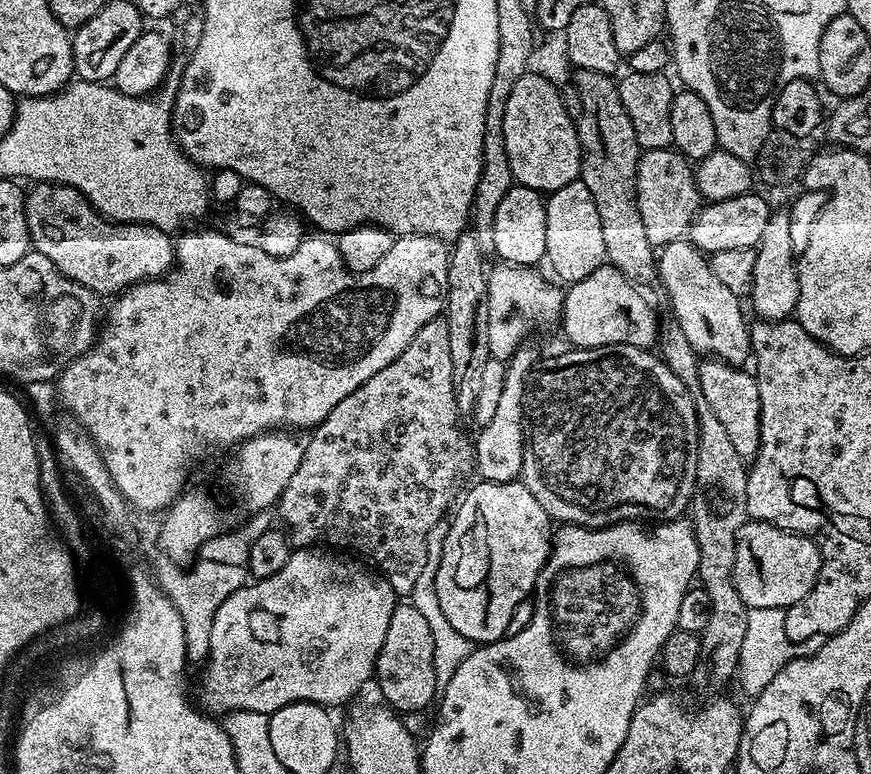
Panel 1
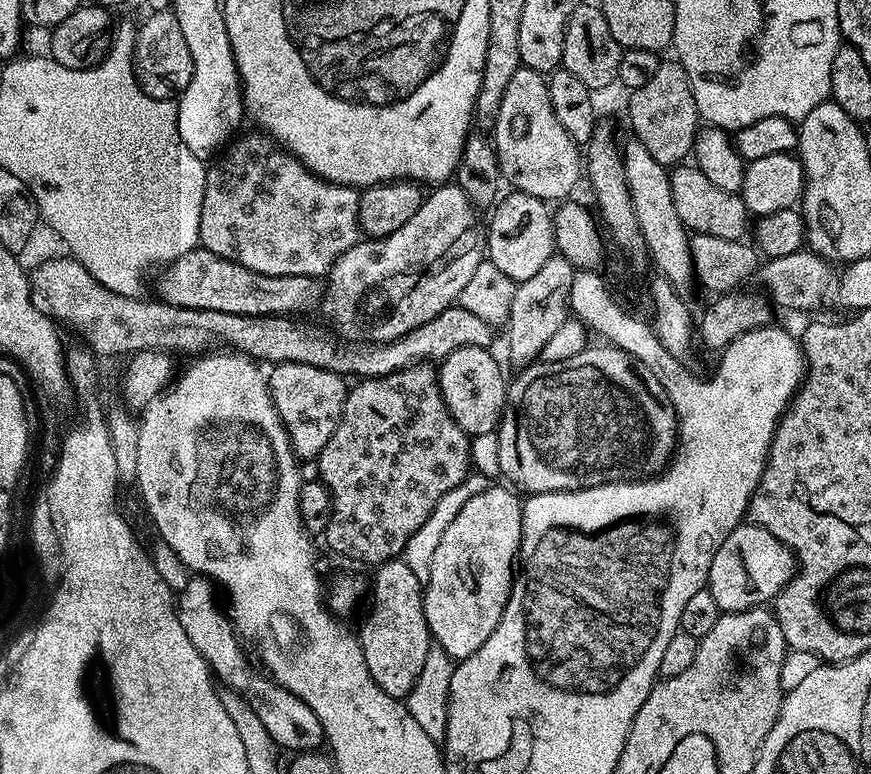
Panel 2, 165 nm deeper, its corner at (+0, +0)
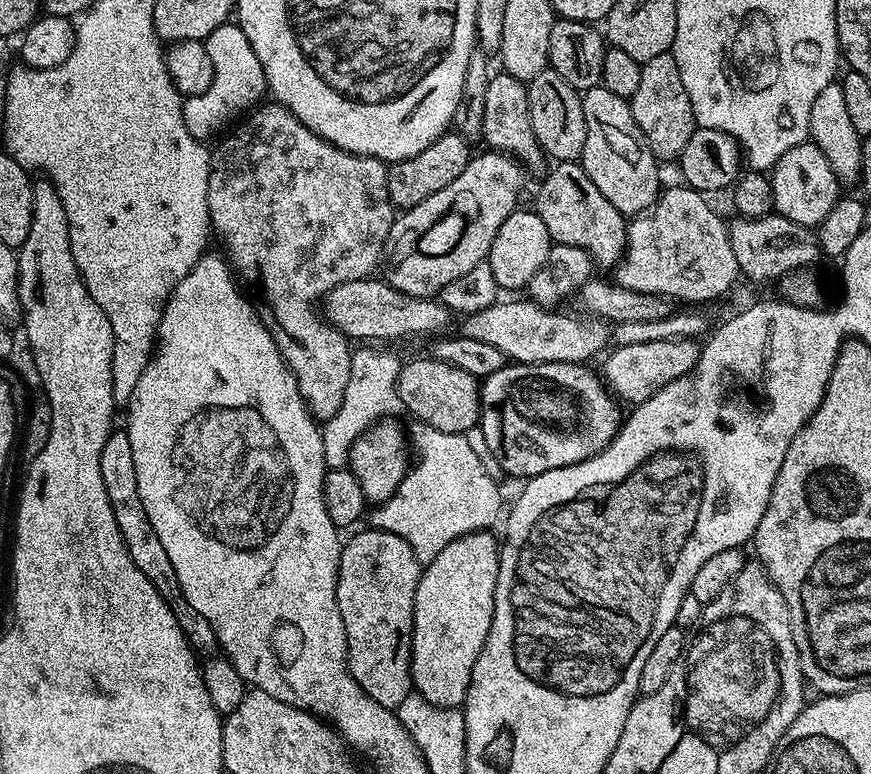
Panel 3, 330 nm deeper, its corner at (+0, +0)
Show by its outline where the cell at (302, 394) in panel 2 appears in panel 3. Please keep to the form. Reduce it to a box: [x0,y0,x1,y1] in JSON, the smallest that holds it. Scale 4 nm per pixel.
[208,102,394,422]

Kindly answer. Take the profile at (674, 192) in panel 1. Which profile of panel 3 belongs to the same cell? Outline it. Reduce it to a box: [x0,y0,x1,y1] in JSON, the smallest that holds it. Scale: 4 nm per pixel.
[728,214,822,282]

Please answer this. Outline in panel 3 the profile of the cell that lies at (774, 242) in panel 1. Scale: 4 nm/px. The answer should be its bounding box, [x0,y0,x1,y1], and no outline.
[602,340,701,406]

